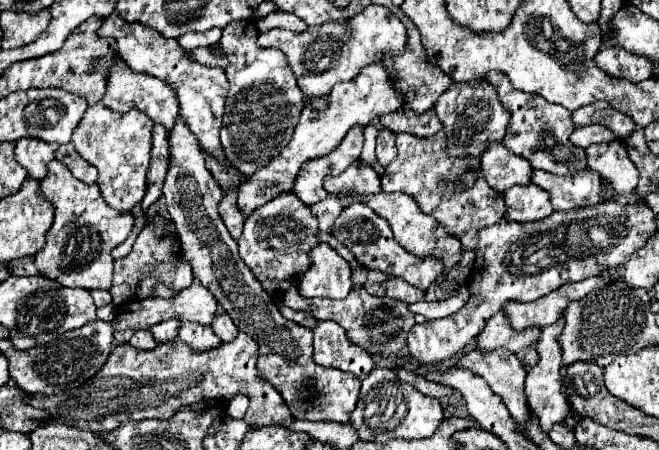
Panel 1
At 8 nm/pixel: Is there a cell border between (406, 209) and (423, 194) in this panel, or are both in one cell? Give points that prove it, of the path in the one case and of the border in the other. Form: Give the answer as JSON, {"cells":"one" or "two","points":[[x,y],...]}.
{"cells":"two","points":[[382,192],[399,192],[410,195],[423,213],[433,216],[441,225],[444,225],[444,228],[449,233],[452,233],[457,238]]}

